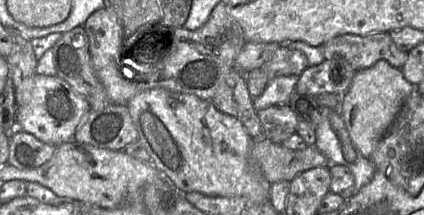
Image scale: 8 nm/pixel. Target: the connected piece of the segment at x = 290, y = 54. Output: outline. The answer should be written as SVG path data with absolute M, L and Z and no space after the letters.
M280 46L259 69L267 75L269 81L277 76L299 77L307 67L307 58L300 50Z

